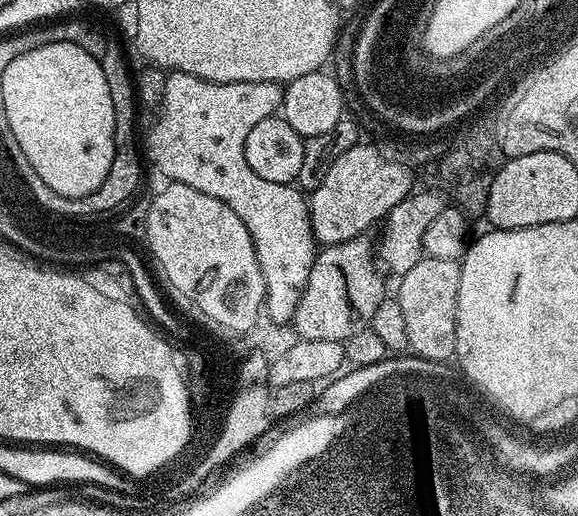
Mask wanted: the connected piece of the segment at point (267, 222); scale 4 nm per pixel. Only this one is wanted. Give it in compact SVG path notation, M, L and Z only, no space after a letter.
M169 72L164 78L164 94L158 106L160 114L148 133L148 157L156 164L157 171L168 177L164 179L177 185L189 185L194 187L194 191L214 195L214 199L222 199L222 203L226 203L230 211L234 211L234 215L246 223L246 231L250 231L250 239L254 243L266 283L266 316L271 321L288 323L296 314L318 252L318 242L312 230L310 201L295 184L270 183L270 179L262 179L262 175L250 171L250 163L246 163L246 135L250 135L250 131L254 131L254 126L262 123L262 119L273 116L281 108L283 100L283 88L274 81L218 83L198 75Z

